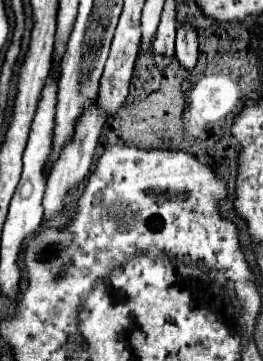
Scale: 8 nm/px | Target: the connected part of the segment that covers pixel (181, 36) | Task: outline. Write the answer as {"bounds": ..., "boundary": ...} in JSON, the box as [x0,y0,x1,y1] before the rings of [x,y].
{"bounds":[175,27,197,69],"boundary":[[[187,27],[177,29],[177,41],[175,41],[175,57],[179,63],[187,69],[195,67],[197,63],[197,33]]]}

